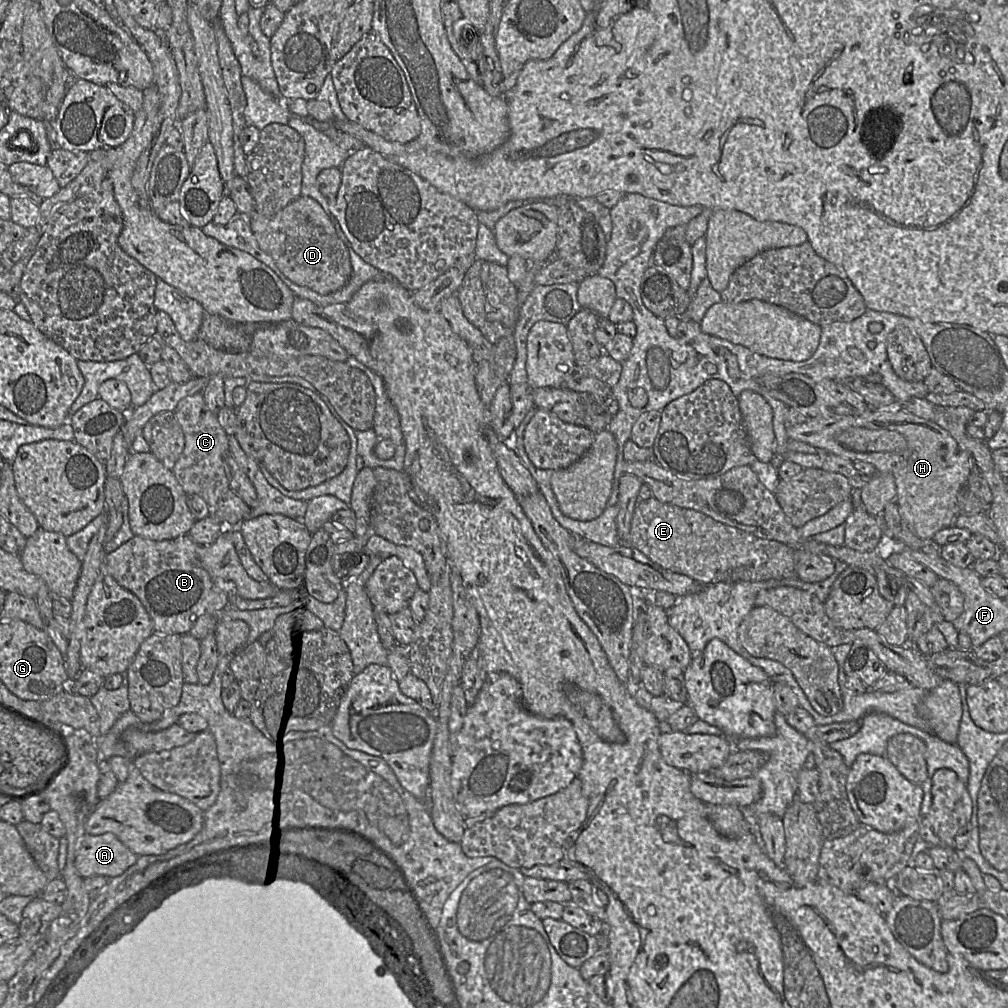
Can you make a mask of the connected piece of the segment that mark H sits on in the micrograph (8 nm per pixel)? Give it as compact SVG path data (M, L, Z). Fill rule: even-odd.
M898 405L885 409L868 409L859 416L808 419L799 425L789 425L787 435L790 440L807 443L851 461L868 462L877 472L892 474L897 488L895 502L899 506L900 515L908 523L908 528L922 540L931 540L938 531L953 527L955 518L960 514L958 494L966 486L971 474L971 458L968 452L960 447L948 431ZM852 427L896 431L905 437L907 448L896 452L850 451L841 446L835 437Z

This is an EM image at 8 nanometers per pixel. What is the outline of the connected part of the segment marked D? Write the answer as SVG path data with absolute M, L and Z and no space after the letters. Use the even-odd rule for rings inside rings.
M292 203L272 217L265 217L256 210L248 217L260 249L273 258L287 279L321 295L331 294L346 285L352 272L349 247L294 209Z

